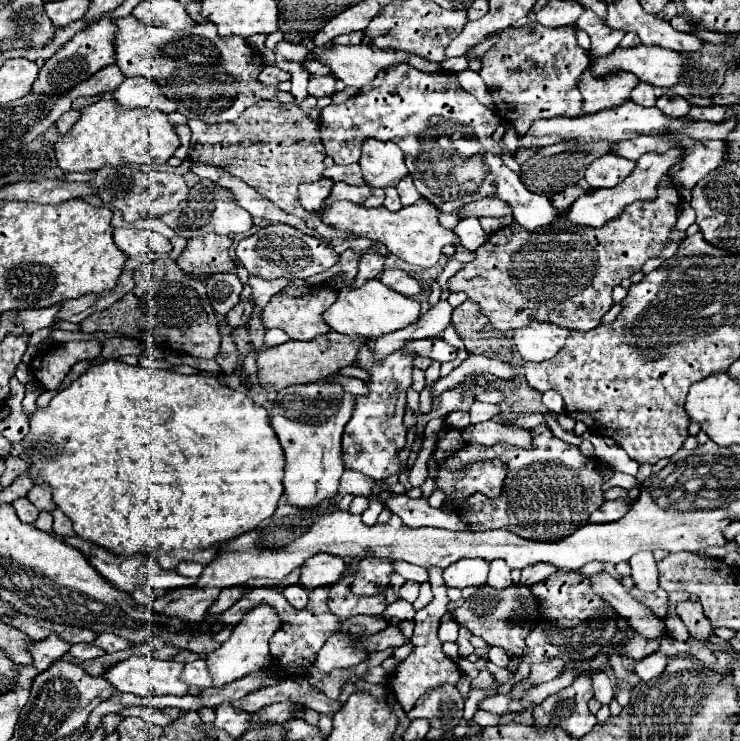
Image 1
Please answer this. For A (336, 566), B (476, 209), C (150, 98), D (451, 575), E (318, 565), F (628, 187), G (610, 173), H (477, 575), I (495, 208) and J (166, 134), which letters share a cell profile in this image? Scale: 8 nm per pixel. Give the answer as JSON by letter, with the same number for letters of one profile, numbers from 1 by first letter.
{"A":1,"B":2,"C":3,"D":4,"E":1,"F":5,"G":6,"H":4,"I":2,"J":7}

